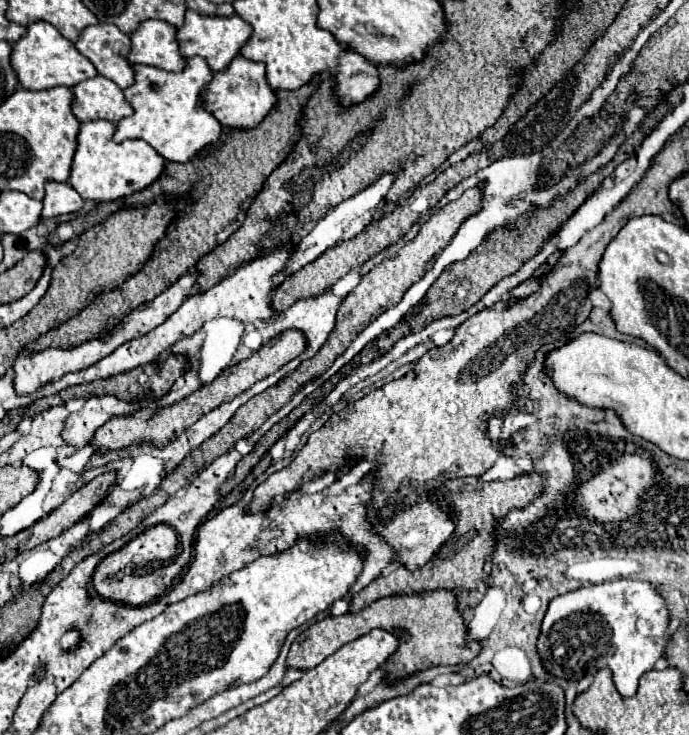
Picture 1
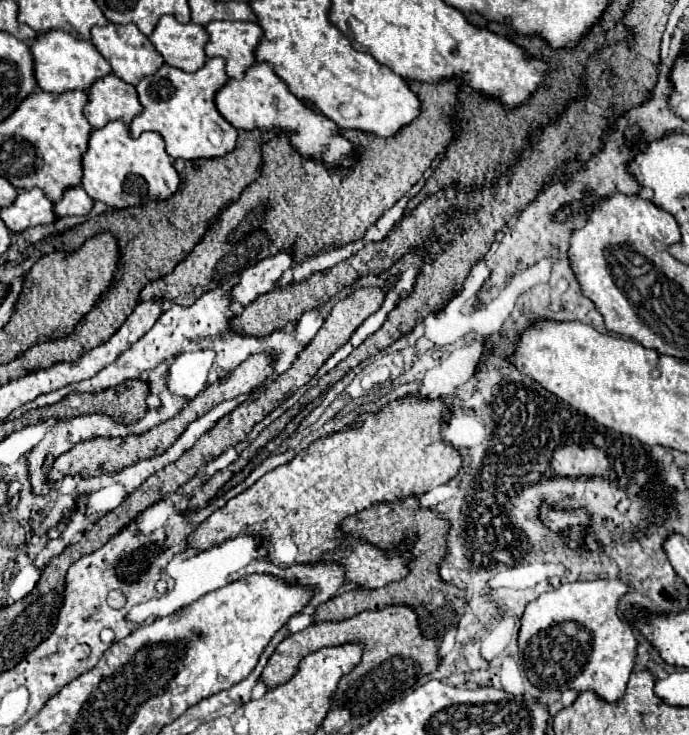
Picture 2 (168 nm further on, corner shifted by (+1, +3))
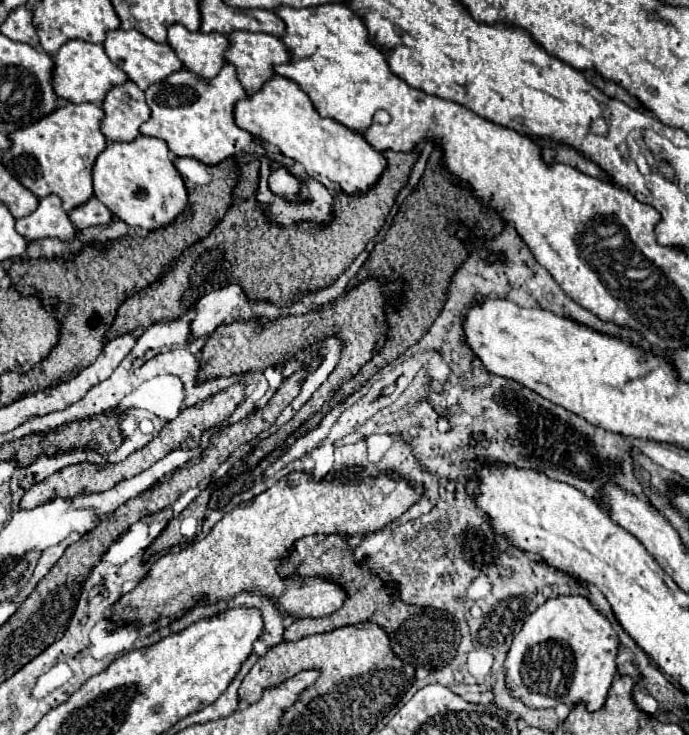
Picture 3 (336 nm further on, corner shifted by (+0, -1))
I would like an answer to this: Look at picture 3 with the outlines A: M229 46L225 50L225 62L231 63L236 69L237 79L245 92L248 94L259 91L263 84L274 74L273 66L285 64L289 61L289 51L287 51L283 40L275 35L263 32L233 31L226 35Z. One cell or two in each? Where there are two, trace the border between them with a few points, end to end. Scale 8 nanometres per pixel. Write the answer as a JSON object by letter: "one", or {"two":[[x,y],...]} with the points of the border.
{"A":"one"}

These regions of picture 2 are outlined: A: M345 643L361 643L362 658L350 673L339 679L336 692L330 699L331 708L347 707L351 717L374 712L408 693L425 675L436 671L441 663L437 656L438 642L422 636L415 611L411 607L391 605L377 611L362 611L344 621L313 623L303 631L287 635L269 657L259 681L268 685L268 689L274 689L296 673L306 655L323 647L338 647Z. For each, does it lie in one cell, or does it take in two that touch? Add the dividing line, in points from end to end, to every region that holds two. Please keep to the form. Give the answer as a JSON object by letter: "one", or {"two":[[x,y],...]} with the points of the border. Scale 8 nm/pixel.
{"A":"one"}

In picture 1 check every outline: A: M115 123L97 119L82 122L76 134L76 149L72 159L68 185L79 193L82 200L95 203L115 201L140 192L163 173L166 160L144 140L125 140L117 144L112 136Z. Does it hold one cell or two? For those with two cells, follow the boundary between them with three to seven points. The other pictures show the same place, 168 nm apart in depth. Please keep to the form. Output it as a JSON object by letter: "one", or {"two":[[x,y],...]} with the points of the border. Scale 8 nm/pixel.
{"A":"one"}

